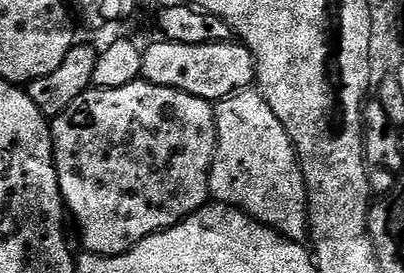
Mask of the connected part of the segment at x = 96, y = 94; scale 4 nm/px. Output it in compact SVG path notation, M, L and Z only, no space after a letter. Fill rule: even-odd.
M140 77L129 85L121 85L121 89L105 89L95 87L87 91L65 113L54 116L50 120L51 140L55 142L55 168L61 185L63 202L66 210L75 218L79 226L79 239L83 242L82 250L89 255L120 255L125 253L134 243L140 243L158 231L169 229L173 225L182 223L195 211L207 206L211 195L211 162L215 156L215 146L219 140L219 131L215 128L215 109L212 100L193 97L184 91L169 89L161 85L153 85Z

